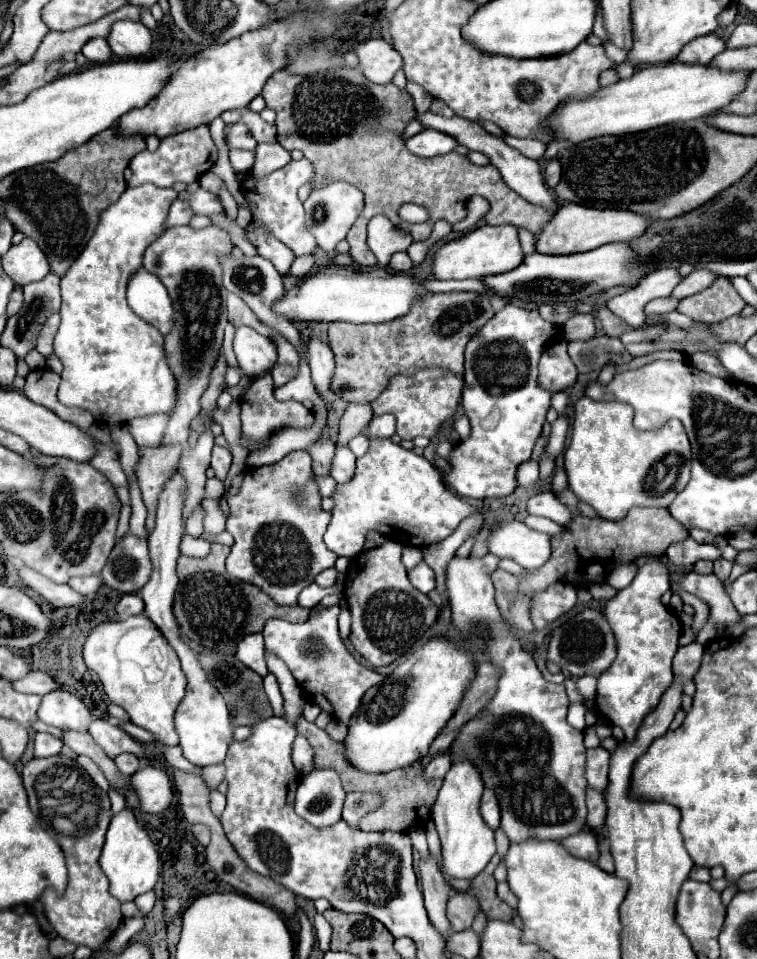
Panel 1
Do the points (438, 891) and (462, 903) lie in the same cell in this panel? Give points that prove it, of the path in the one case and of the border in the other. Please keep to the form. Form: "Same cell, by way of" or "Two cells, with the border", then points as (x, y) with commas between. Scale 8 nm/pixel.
Two cells, with the border (453, 931), (453, 928), (451, 927), (451, 924), (449, 923), (447, 917), (447, 903), (450, 899), (450, 896), (454, 892)

